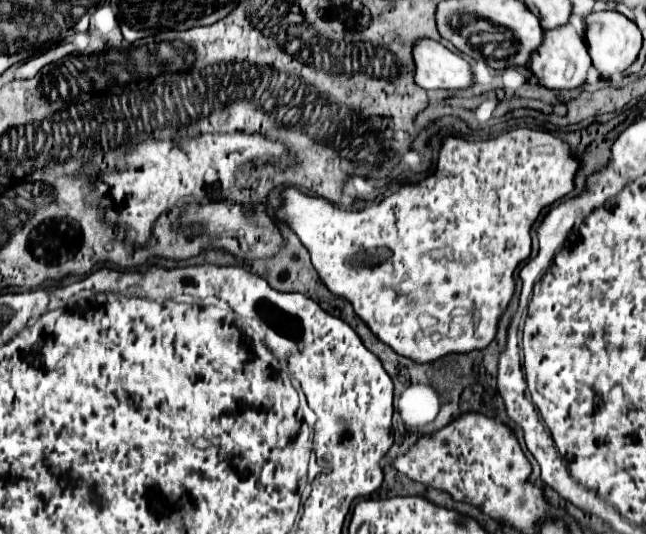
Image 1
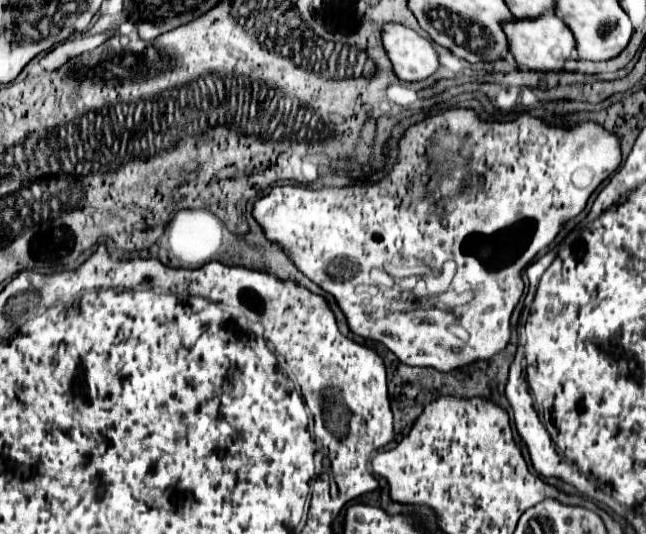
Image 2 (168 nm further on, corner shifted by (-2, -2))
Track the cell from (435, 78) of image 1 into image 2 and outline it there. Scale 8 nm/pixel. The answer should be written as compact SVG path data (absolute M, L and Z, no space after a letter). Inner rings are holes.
M400 23L382 25L382 47L386 47L394 75L402 81L422 81L440 65L434 45Z

